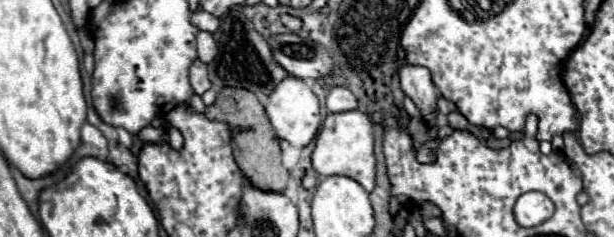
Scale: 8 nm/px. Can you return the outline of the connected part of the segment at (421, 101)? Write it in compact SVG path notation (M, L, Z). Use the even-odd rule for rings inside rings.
M404 64L398 70L400 76L400 86L406 96L414 100L414 104L420 108L422 116L426 118L428 124L436 122L436 100L438 100L438 90L432 82L430 70L424 66L414 66L414 64Z

